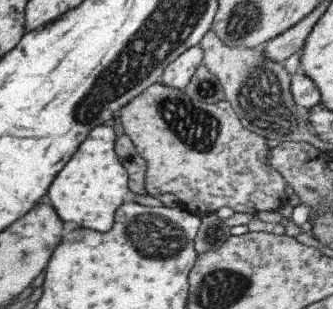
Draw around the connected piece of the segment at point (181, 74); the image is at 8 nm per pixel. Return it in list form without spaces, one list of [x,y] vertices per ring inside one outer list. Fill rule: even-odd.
[[[200,44],[189,47],[184,53],[176,57],[170,65],[166,66],[160,82],[168,87],[185,91],[194,72],[202,64],[202,58],[203,49],[200,47]]]

